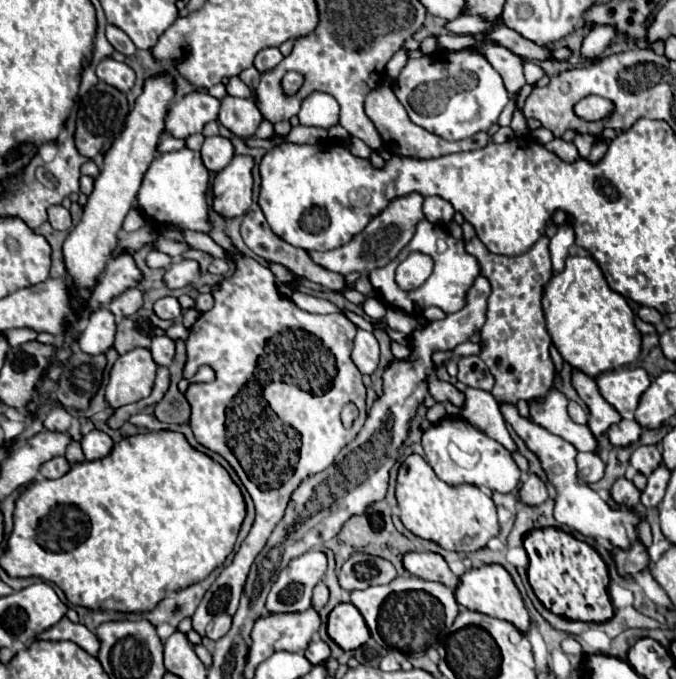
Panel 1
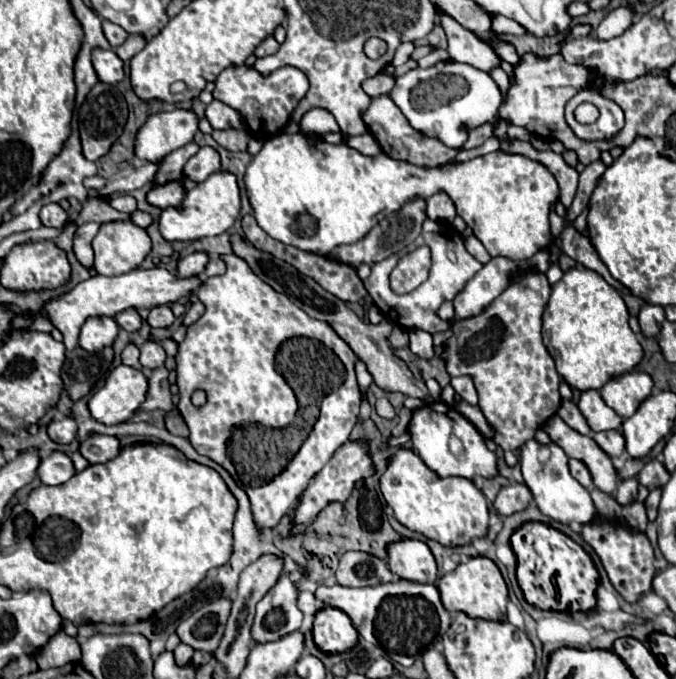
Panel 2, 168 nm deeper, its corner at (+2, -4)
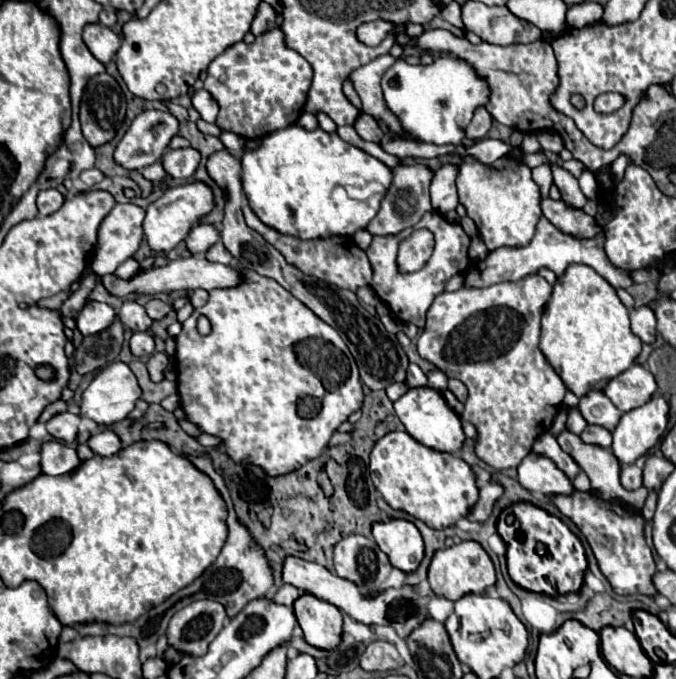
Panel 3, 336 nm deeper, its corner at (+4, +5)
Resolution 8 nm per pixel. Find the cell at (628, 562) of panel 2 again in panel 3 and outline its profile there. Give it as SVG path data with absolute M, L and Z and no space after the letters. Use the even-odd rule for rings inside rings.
M579 490L571 494L555 494L553 504L559 508L563 516L567 516L583 532L597 558L599 570L609 580L615 594L657 596L657 590L653 586L655 560L645 542L643 536L645 520L639 512L631 512L623 506L609 504L599 496L593 496L591 492L579 492Z

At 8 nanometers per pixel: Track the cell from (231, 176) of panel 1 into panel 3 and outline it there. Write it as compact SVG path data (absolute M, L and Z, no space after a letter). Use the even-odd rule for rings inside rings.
M203 182L169 188L169 190L165 190L165 194L159 200L155 200L147 206L147 214L143 220L143 238L147 240L147 244L153 252L169 252L181 240L185 240L189 230L195 224L199 224L201 218L205 214L209 214L211 210L213 210L213 192Z

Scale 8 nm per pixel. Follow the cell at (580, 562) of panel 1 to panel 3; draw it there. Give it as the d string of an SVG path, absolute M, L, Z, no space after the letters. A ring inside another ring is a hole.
M517 502L499 514L497 532L507 544L507 570L515 584L553 598L581 588L583 572L587 570L585 550L581 540L557 516L529 502Z

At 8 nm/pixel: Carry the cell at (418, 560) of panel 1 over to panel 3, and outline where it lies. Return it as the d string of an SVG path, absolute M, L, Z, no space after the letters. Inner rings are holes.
M403 518L373 524L373 538L377 546L389 556L391 564L403 572L417 570L423 558L423 538L417 526Z

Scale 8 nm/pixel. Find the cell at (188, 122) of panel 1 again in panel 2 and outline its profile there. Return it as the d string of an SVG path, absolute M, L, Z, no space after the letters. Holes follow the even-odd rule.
M173 109L151 115L137 133L135 155L147 161L161 161L171 151L193 141L199 117L193 109Z

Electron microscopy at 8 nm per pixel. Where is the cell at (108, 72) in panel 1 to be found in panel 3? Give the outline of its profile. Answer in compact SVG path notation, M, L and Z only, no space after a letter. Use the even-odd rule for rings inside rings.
M87 24L83 28L83 42L91 50L91 54L103 64L111 62L117 48L121 46L121 38L103 24Z

